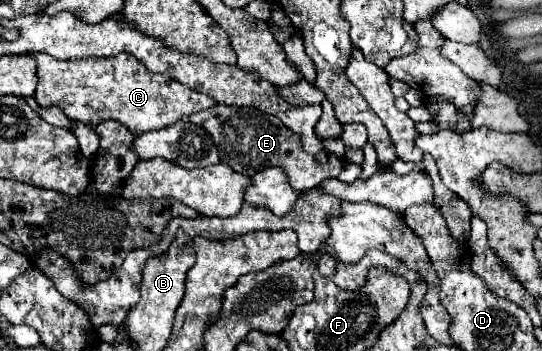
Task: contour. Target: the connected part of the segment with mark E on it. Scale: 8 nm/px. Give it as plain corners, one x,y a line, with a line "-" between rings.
215,105
211,109
205,109
203,113
193,113
189,117
191,123
203,125
211,135
213,141
221,147
221,161
227,163
231,169
253,175
267,167
279,167
285,171
289,185
295,191
309,191
317,187
323,179
337,177
343,169
343,161
333,153
321,153
317,157
307,155
301,149
301,141
297,133
291,133
277,117
261,113
257,109
245,109
245,107
227,107
227,105

